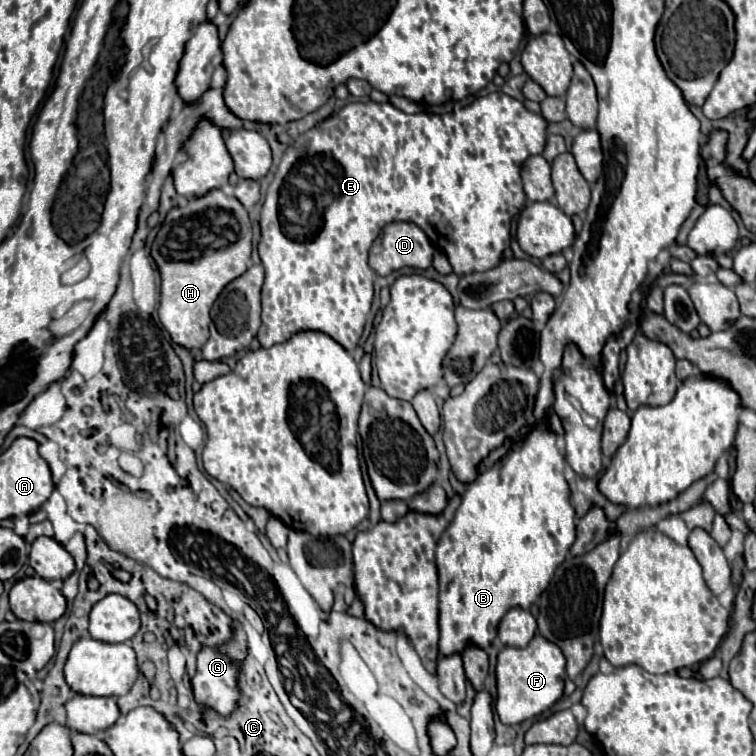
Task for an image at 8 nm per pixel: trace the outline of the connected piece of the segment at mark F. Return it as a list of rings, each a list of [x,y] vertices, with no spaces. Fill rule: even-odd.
[[[534,635],[526,649],[510,649],[504,647],[498,653],[496,663],[496,713],[502,723],[516,725],[542,711],[550,709],[564,691],[564,677],[566,677],[566,659],[556,645],[550,645],[542,635]]]

